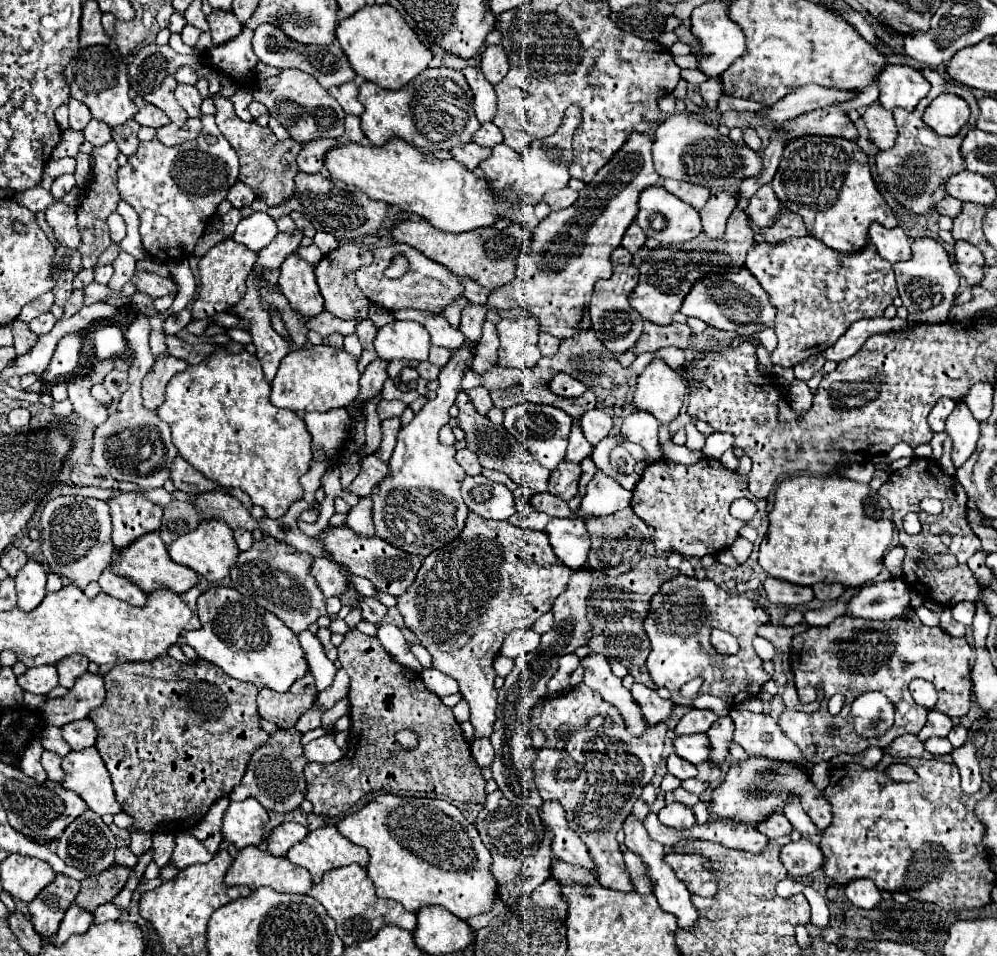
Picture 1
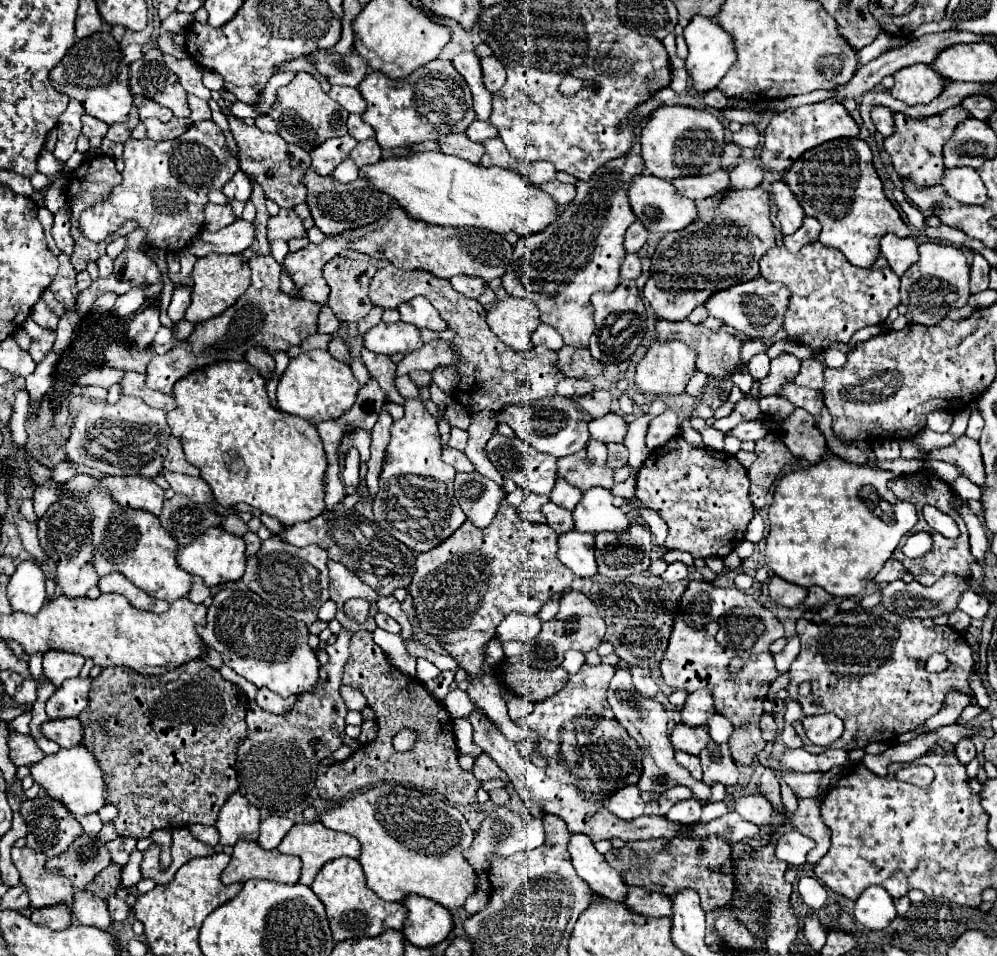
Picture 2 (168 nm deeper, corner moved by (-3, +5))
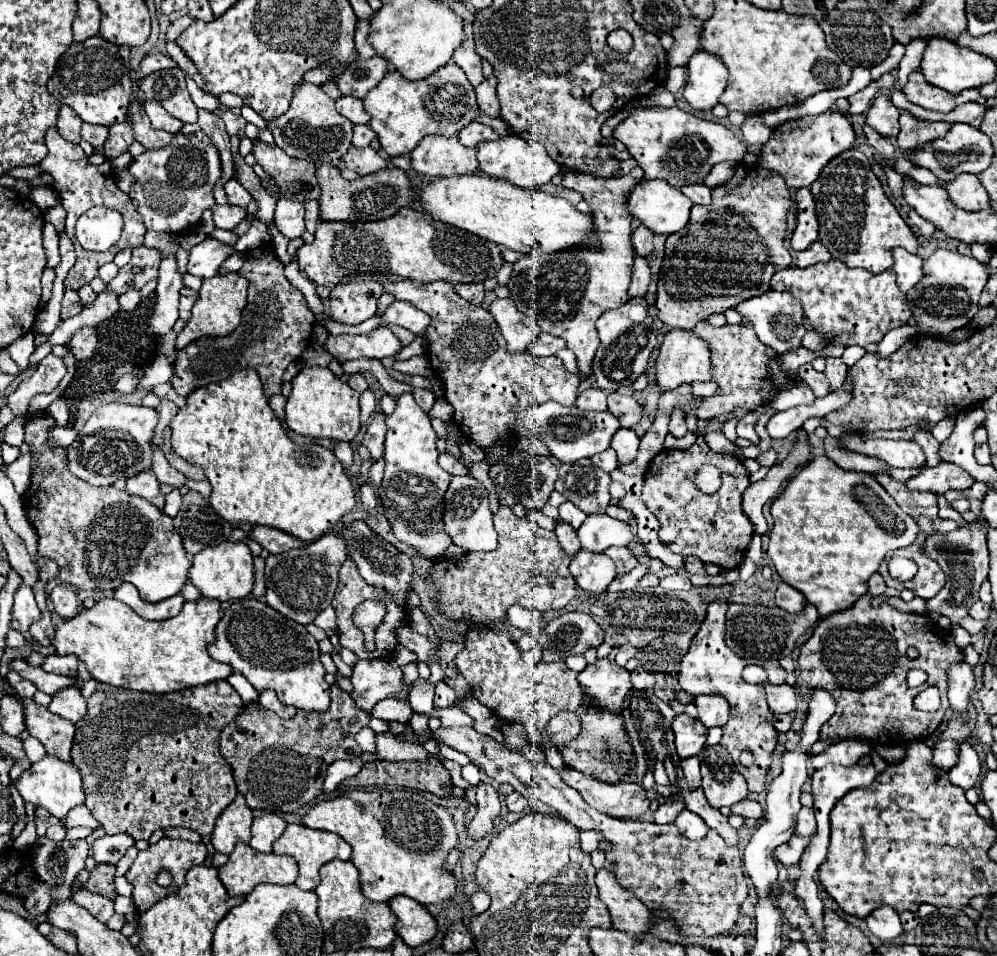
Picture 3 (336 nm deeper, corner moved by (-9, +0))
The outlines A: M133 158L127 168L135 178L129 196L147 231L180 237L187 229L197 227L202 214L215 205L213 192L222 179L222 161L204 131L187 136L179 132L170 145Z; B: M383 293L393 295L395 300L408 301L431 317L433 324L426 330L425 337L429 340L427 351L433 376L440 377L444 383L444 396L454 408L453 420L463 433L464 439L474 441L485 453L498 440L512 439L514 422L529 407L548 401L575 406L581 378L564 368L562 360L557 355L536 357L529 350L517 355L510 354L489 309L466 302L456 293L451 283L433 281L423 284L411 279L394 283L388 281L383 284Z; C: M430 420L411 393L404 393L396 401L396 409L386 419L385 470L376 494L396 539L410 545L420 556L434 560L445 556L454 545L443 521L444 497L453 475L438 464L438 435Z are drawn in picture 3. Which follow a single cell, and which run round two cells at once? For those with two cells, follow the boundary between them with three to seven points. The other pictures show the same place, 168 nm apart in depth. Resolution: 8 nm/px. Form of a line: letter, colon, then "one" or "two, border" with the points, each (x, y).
A: one
B: one
C: one

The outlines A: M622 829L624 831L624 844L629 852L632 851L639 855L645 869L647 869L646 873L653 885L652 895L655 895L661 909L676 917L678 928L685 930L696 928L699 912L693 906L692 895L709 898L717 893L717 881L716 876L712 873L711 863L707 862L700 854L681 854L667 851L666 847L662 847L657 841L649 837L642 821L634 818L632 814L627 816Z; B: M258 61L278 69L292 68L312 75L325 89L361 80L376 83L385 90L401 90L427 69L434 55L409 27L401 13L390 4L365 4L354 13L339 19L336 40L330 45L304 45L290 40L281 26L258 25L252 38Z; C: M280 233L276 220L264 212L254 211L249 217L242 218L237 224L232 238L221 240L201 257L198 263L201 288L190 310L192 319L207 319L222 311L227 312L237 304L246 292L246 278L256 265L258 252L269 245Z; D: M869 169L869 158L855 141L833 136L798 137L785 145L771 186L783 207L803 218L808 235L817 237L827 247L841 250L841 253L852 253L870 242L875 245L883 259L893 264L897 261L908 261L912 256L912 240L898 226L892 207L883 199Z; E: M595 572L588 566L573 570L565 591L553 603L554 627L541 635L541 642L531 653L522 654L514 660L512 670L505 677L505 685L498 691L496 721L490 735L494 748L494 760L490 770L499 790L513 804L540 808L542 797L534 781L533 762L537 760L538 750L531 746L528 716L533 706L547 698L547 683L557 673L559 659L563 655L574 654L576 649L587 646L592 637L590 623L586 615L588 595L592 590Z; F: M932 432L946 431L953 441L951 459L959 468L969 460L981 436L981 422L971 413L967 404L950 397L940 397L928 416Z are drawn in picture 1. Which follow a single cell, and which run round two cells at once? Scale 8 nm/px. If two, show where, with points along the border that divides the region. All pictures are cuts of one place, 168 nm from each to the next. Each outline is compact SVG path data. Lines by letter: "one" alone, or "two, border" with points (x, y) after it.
A: two, border (667, 851), (664, 855), (665, 862), (692, 894)
B: two, border (336, 39), (342, 52), (347, 57), (348, 64), (358, 78)
C: two, border (231, 238), (244, 245), (257, 252)
D: two, border (897, 226), (886, 227), (874, 221), (868, 228), (868, 241)
E: one
F: two, border (957, 402), (946, 418), (944, 430)

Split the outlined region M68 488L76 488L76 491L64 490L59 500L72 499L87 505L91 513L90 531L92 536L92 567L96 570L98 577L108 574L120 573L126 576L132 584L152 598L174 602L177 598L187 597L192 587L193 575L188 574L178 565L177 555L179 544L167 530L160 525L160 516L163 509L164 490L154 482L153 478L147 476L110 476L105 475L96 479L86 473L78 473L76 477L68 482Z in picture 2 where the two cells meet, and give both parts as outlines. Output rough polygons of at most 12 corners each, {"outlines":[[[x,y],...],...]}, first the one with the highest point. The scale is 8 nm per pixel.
{"outlines":[[[78,473],[68,488],[105,488],[121,508],[160,516],[164,490],[147,476],[96,479]],[[105,488],[64,490],[91,513],[92,567],[152,598],[187,597],[179,544]]]}

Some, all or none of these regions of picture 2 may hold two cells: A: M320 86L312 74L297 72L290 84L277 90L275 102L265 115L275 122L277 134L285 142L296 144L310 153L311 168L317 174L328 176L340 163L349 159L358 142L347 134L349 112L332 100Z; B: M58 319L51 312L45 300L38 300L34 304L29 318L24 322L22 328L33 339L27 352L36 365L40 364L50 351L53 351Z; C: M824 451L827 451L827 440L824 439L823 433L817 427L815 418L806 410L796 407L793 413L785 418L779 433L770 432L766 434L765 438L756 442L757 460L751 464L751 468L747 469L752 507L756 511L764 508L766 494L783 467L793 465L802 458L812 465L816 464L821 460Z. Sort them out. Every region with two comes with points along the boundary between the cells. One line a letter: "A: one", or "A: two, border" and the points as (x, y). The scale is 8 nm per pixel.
A: two, border (346, 134), (328, 139), (310, 152)
B: two, border (29, 317), (45, 329), (55, 331)
C: two, border (780, 432), (783, 444), (798, 459)

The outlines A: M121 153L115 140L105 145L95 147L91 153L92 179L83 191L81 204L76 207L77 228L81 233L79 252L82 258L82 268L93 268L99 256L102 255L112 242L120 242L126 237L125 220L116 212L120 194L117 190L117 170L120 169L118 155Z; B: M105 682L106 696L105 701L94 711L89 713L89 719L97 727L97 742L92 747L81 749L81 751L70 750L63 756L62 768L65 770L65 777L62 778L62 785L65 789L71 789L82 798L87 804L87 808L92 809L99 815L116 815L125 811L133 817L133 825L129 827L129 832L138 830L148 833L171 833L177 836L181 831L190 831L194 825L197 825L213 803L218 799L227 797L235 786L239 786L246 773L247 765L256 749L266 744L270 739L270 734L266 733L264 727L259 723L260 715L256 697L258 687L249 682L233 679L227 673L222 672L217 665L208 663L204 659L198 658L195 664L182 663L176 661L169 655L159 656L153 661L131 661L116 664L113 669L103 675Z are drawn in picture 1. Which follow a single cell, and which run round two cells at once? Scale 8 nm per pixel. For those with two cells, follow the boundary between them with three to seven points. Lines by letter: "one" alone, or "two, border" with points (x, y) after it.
A: two, border (115, 212), (113, 211), (107, 218), (110, 239), (112, 241)
B: two, border (95, 746), (108, 770), (114, 795), (122, 810)

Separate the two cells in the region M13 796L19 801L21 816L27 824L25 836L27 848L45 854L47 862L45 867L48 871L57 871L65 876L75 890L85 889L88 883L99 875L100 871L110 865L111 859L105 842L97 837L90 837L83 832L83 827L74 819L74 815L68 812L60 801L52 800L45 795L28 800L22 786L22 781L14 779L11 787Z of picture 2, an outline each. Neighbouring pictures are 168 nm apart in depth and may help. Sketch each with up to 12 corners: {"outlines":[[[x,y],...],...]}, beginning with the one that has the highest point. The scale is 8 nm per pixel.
{"outlines":[[[22,781],[11,792],[27,824],[27,848],[52,859],[83,827],[60,801],[28,800]],[[83,832],[67,852],[47,859],[75,890],[111,863],[98,836]]]}

